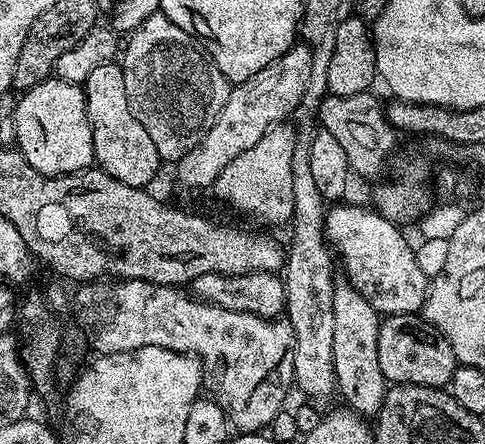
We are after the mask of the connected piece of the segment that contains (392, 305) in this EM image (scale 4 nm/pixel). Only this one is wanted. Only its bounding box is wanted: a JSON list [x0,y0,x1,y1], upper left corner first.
[322,205,430,316]

